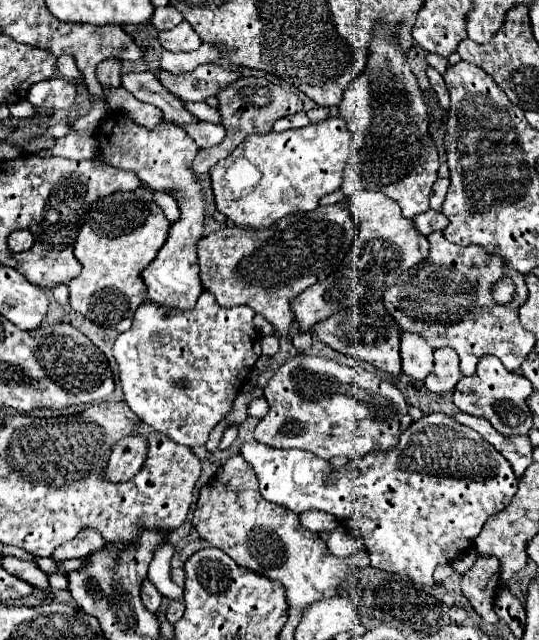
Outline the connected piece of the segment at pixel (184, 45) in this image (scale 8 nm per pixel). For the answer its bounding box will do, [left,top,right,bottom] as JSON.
[158,21,202,51]

